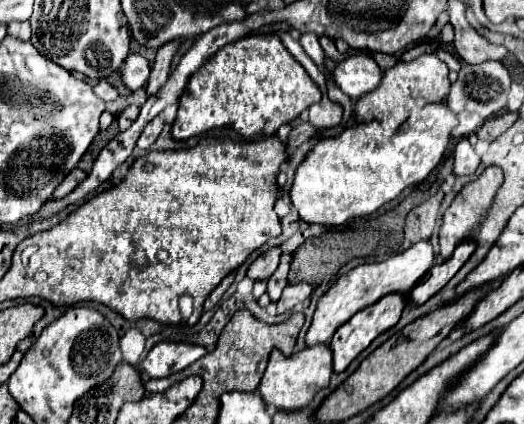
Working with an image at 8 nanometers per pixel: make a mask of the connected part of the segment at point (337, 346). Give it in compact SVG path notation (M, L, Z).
M388 294L388 296L382 298L378 304L370 306L370 308L358 312L358 314L354 314L354 318L350 318L350 322L346 322L346 326L340 326L340 328L338 328L338 334L334 334L334 338L332 338L332 342L330 342L334 372L336 372L336 374L344 372L344 370L350 366L350 362L352 362L362 350L366 350L366 348L372 344L372 340L374 340L376 336L380 336L382 332L390 330L390 328L400 320L400 314L402 314L402 310L404 310L406 304L408 304L408 302L406 302L406 296L402 296L402 294Z

